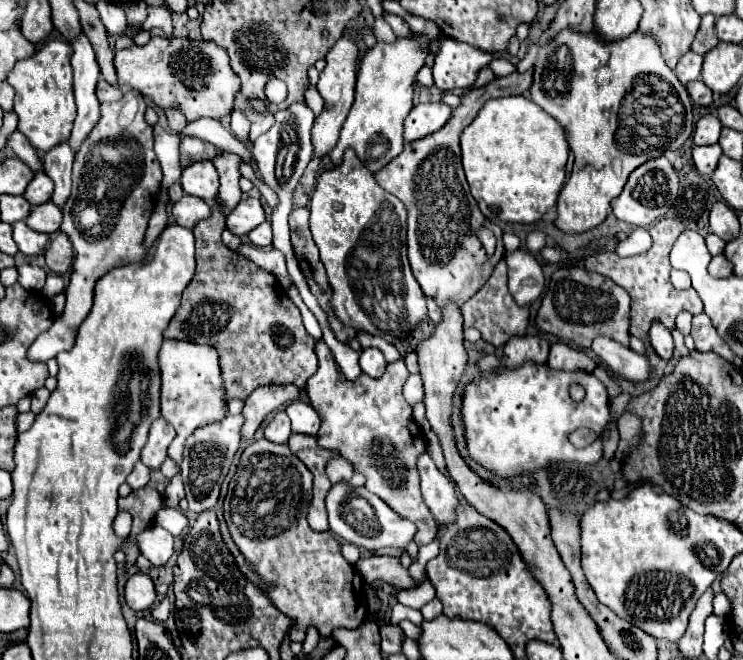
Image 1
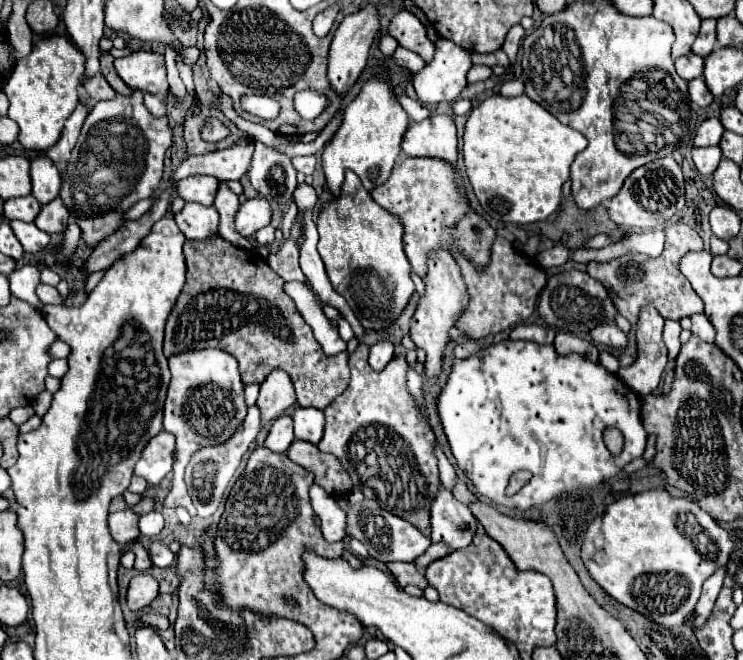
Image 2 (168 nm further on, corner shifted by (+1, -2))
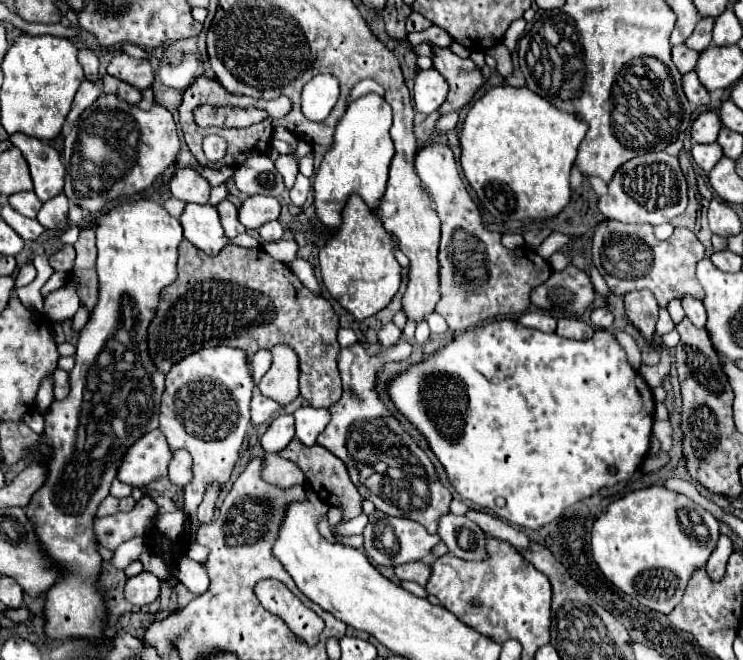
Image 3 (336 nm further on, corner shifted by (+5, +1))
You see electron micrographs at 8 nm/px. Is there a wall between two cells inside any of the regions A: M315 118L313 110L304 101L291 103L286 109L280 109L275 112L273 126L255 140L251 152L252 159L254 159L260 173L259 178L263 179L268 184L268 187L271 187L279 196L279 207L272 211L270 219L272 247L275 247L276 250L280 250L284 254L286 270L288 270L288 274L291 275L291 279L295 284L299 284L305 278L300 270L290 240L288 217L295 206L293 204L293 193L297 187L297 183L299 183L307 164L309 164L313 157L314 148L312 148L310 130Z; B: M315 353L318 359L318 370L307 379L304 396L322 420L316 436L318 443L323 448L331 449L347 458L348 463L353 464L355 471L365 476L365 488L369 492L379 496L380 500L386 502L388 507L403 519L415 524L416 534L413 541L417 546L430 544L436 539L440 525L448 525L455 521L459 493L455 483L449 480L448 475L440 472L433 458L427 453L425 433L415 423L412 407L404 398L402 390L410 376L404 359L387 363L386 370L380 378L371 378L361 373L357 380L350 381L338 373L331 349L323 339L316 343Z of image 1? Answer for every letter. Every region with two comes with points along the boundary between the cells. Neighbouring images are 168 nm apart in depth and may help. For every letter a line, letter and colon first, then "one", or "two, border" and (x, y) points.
A: one
B: two, border (425, 451), (423, 450), (415, 458), (419, 474), (419, 489), (424, 503), (438, 526)

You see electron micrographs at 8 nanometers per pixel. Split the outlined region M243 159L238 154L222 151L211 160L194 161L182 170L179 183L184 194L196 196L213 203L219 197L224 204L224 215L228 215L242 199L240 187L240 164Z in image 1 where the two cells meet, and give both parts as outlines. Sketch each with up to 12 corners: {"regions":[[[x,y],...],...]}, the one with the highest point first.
{"regions":[[[238,154],[212,161],[220,176],[217,197],[228,215],[242,199]],[[211,160],[194,161],[178,181],[184,194],[213,203],[220,176]]]}

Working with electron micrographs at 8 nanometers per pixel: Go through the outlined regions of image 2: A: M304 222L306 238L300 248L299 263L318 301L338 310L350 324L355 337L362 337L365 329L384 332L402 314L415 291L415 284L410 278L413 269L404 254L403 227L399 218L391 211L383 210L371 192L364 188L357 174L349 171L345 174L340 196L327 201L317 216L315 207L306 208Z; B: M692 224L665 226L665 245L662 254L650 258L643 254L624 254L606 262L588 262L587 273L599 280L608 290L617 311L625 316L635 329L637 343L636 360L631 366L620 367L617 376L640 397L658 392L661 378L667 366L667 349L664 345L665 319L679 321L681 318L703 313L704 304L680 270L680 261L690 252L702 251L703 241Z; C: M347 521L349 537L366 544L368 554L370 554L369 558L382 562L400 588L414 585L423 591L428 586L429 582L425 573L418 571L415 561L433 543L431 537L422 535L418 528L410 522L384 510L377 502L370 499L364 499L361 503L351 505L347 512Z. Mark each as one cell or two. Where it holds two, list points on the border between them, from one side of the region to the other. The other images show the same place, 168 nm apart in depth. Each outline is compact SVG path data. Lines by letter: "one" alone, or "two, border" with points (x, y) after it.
A: two, border (316, 216), (316, 248), (327, 278), (365, 328)
B: two, border (664, 319), (651, 305), (644, 305), (638, 311), (634, 326)
C: two, border (414, 563), (411, 561), (392, 561), (386, 566)

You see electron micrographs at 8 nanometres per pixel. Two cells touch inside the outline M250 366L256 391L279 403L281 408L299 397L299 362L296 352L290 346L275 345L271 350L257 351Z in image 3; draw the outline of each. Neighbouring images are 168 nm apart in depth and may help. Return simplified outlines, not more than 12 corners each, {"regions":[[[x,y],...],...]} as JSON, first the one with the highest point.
{"regions":[[[285,345],[256,386],[286,407],[299,397],[299,362]],[[271,350],[257,351],[250,362],[255,386],[271,366]]]}

